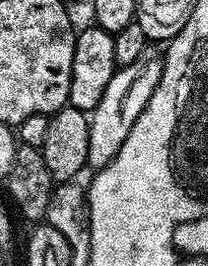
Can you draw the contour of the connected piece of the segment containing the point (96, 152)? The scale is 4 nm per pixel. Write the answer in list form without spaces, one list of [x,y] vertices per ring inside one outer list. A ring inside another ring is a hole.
[[[147,51],[139,59],[135,59],[135,62],[120,66],[113,73],[111,81],[107,83],[107,88],[103,91],[101,100],[89,113],[88,166],[92,170],[103,168],[111,159],[117,157],[124,140],[130,134],[135,119],[139,117],[143,107],[147,105],[151,95],[154,94],[155,87],[162,77],[163,69],[164,60],[158,54],[157,56],[153,54],[153,51]]]

